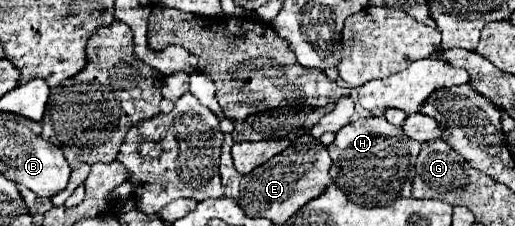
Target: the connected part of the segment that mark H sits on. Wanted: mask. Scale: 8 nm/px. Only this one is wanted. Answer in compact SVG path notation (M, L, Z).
M362 117L344 125L328 153L334 161L332 179L334 185L344 191L356 205L384 207L394 199L408 197L412 189L412 177L416 173L414 163L420 151L420 143L408 139L400 127L388 123L384 117Z

